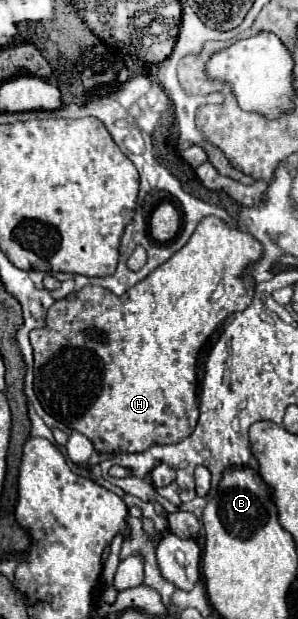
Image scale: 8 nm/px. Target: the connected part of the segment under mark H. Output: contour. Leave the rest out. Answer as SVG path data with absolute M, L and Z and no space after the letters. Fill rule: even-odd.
M204 217L198 223L196 231L192 233L190 241L180 251L176 251L164 265L160 265L156 271L152 271L146 279L142 279L140 283L130 287L122 297L114 295L112 291L108 291L104 287L86 285L76 295L54 301L54 305L50 307L50 311L46 315L46 325L42 329L34 329L30 333L30 341L32 341L32 347L34 347L34 361L36 361L34 391L36 391L42 407L54 419L62 421L72 431L80 431L82 435L86 435L92 441L94 449L100 451L100 453L142 453L142 451L146 451L146 447L152 447L154 443L160 443L160 445L180 443L184 437L188 437L194 431L196 421L198 421L198 405L196 405L196 357L198 357L198 351L222 321L226 321L236 311L244 311L252 303L256 283L254 283L254 279L252 279L252 275L248 273L246 267L250 267L254 261L258 261L262 257L262 251L264 249L260 245L260 241L254 235L242 231L238 223L226 223L222 219ZM220 281L224 281L224 295L220 299L212 299L212 293L216 291ZM90 329L106 333L108 341L104 341L104 343L94 341L90 335L86 335L86 331L90 331Z

